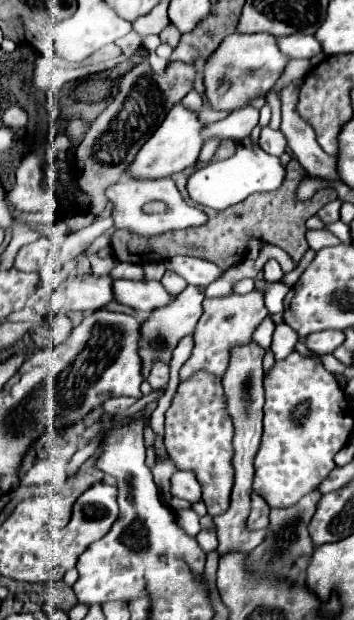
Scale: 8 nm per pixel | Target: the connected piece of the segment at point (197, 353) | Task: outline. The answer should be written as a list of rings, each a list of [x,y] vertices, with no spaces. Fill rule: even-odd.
[[[252,291],[248,295],[232,295],[232,297],[216,297],[204,301],[204,313],[196,325],[194,331],[194,349],[190,359],[180,369],[180,381],[190,379],[196,371],[206,371],[216,377],[224,377],[228,365],[230,365],[230,353],[234,347],[250,345],[252,333],[262,323],[262,319],[268,315],[264,307],[264,299],[258,291]],[[232,337],[238,337],[236,343],[232,343]]]

